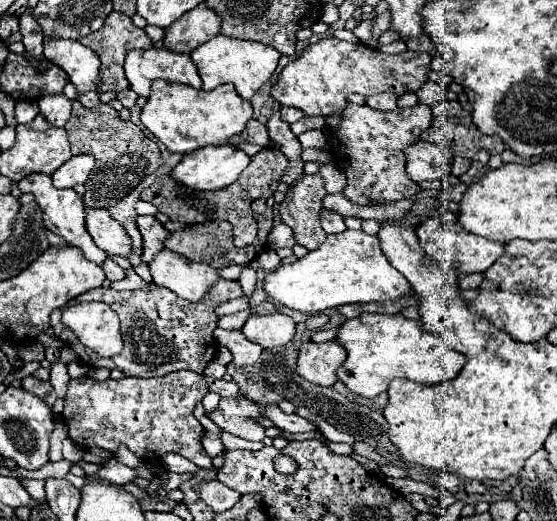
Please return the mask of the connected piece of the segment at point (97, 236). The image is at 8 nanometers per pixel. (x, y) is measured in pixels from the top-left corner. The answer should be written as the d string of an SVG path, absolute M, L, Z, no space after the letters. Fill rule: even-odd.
M85 208L85 224L87 224L87 232L103 252L129 256L131 238L127 236L125 228L115 218L111 218L107 210Z

